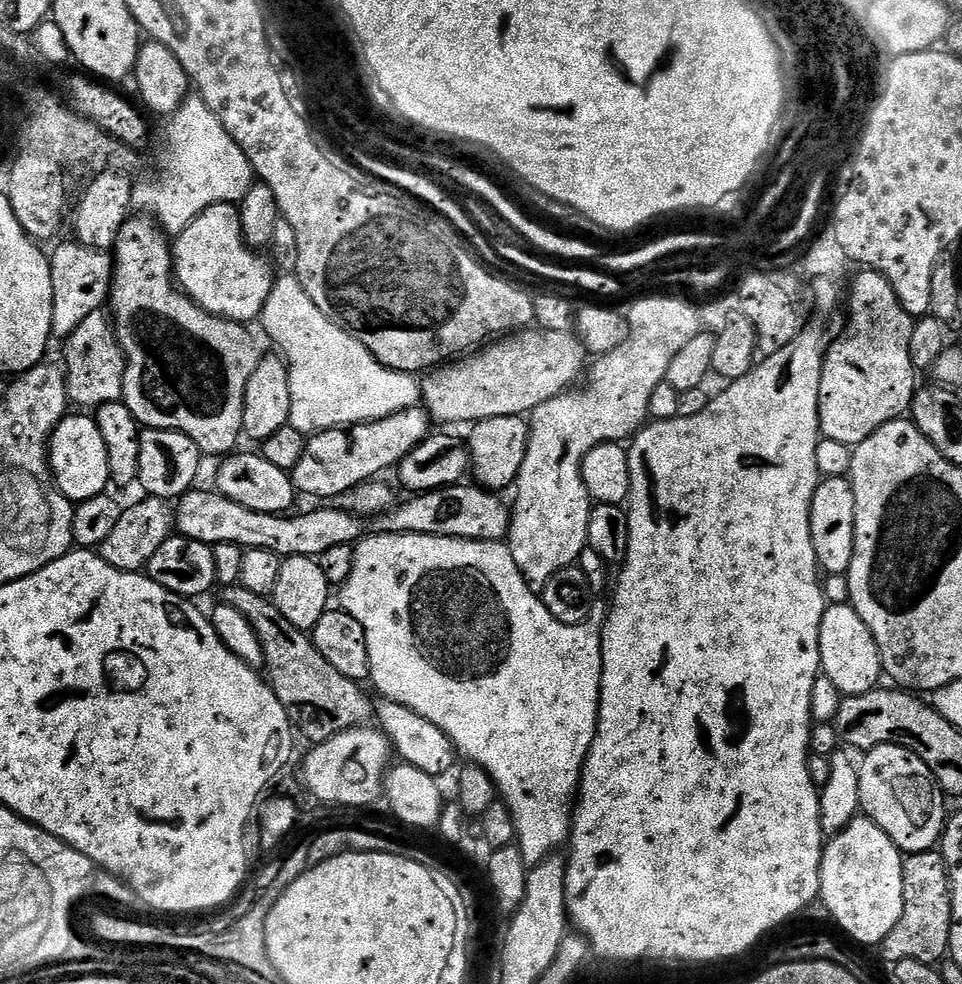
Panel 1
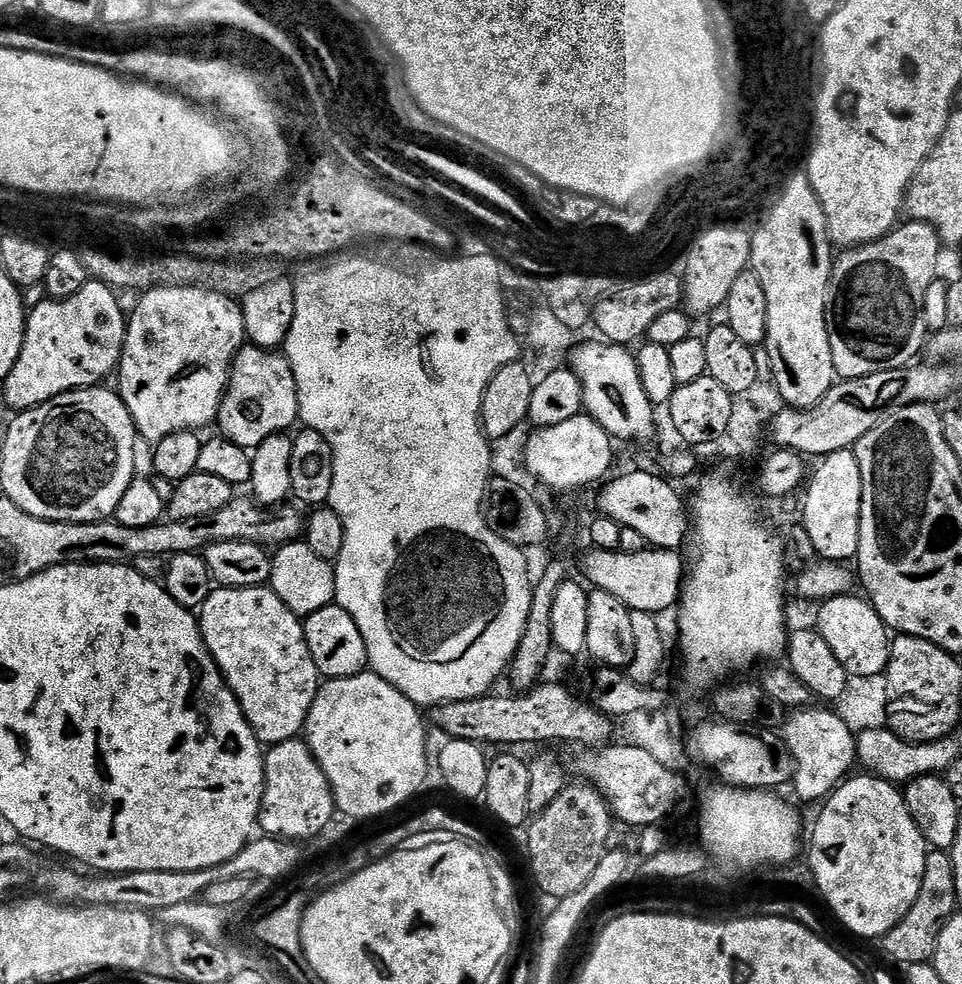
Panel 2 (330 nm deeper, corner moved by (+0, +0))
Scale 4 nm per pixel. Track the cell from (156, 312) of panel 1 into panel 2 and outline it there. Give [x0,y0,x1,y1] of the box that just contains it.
[215,346,300,450]

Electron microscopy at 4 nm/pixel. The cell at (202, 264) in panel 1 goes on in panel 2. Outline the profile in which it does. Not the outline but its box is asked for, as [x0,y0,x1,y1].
[118,285,246,442]

